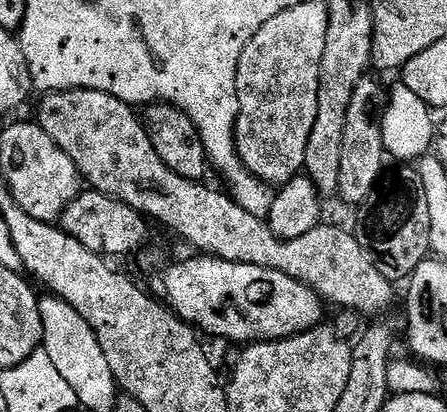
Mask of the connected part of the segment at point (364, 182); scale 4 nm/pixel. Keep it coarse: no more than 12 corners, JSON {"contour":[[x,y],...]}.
{"contour":[[357,82],[338,199],[358,206],[384,175],[386,87]]}

